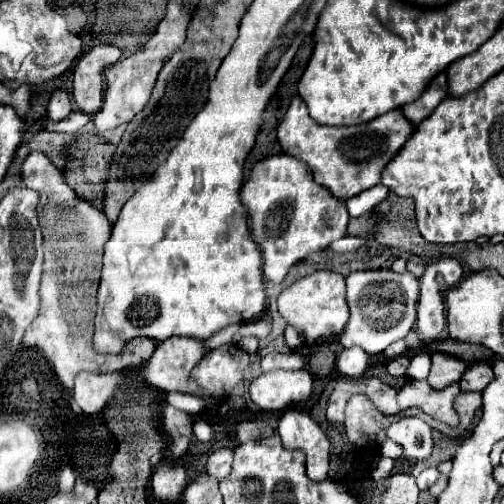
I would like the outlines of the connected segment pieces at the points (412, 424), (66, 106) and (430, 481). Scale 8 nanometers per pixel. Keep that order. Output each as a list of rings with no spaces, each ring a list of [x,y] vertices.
[[[400,417],[388,427],[388,437],[404,447],[408,459],[426,459],[432,453],[432,429],[420,417]]]
[[[56,89],[50,97],[50,105],[48,105],[48,117],[50,119],[64,119],[66,115],[70,115],[72,111],[72,99],[68,91]]]
[[[428,467],[428,469],[424,469],[424,471],[416,477],[416,485],[418,485],[420,489],[428,489],[428,487],[432,487],[432,485],[436,483],[438,475],[440,475],[440,471],[438,471],[436,467]]]

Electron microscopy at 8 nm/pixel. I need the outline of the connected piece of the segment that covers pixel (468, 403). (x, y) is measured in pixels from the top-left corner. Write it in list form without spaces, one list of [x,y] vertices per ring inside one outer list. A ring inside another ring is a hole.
[[[460,393],[456,397],[456,411],[462,419],[460,423],[460,433],[456,429],[456,437],[464,437],[466,431],[470,429],[472,425],[472,419],[474,419],[474,413],[482,407],[482,393]]]

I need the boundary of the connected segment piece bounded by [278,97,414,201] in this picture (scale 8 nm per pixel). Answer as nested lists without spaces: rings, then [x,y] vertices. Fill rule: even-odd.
[[[292,97],[286,115],[278,125],[278,143],[282,151],[298,161],[306,163],[316,183],[326,187],[336,199],[350,199],[380,181],[382,167],[404,145],[412,125],[404,119],[400,109],[372,119],[372,123],[350,127],[324,127],[316,123],[300,97]]]

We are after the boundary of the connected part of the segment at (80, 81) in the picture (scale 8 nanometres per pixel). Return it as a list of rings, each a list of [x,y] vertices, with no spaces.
[[[114,45],[92,47],[74,69],[74,91],[72,97],[76,107],[88,115],[94,115],[102,107],[104,69],[120,59],[120,49]]]

